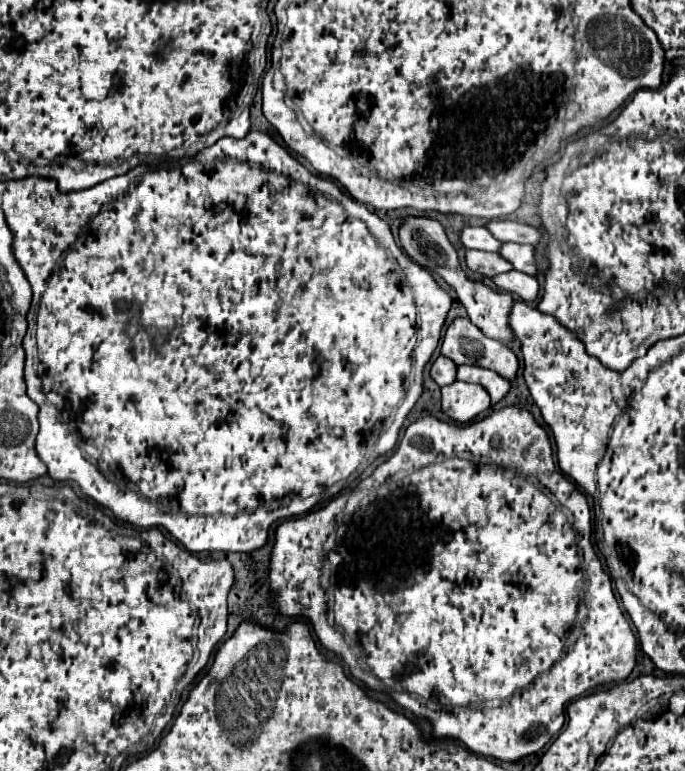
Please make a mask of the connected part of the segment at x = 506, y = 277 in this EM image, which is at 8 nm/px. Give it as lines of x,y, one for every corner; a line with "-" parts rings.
509,271
493,277
493,283
507,293
519,295
523,301
535,301
539,295
539,281
521,271

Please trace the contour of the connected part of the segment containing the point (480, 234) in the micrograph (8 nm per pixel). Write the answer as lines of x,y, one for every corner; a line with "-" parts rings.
465,227
461,231
461,241
467,249
479,249
479,251
491,251
491,253
499,253
503,245
485,227

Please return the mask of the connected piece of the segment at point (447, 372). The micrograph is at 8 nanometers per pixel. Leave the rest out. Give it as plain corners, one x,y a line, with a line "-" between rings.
439,357
433,365
431,365
431,377
435,379
437,385
451,385
457,379
457,365
453,361
449,361
447,357

